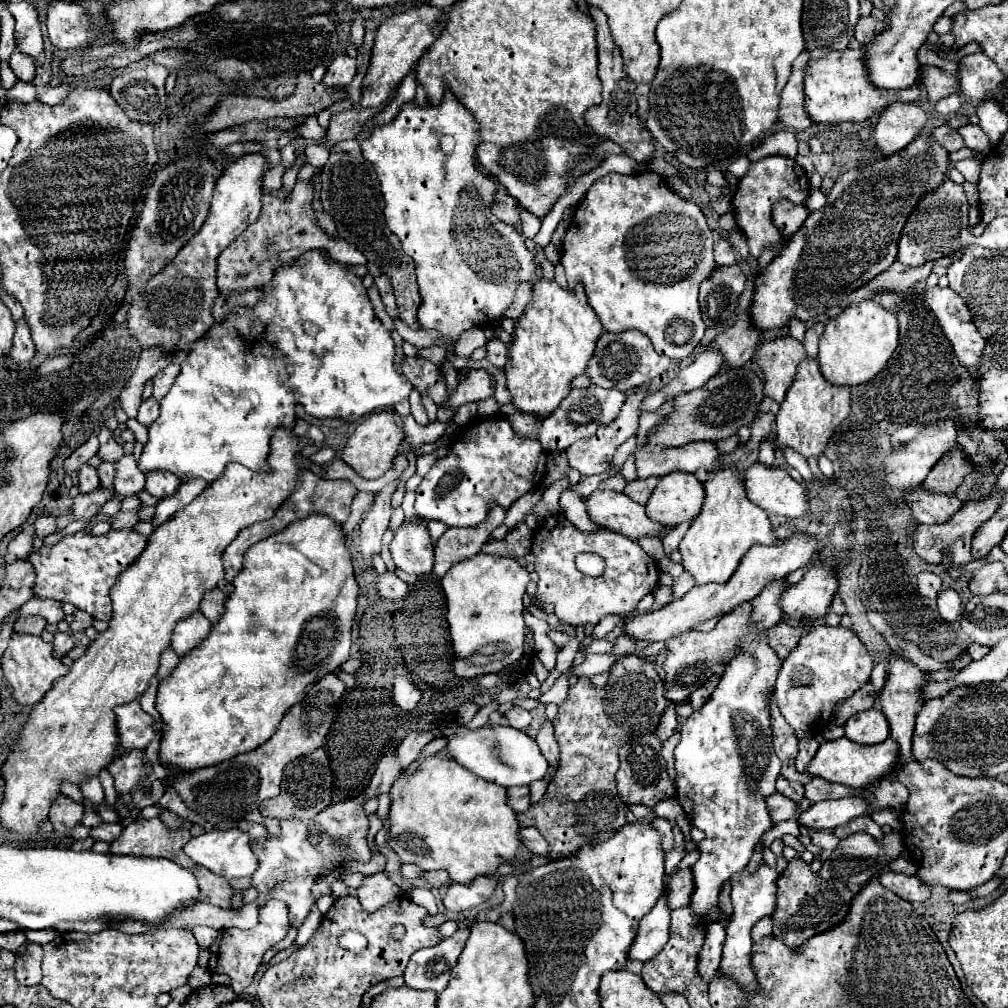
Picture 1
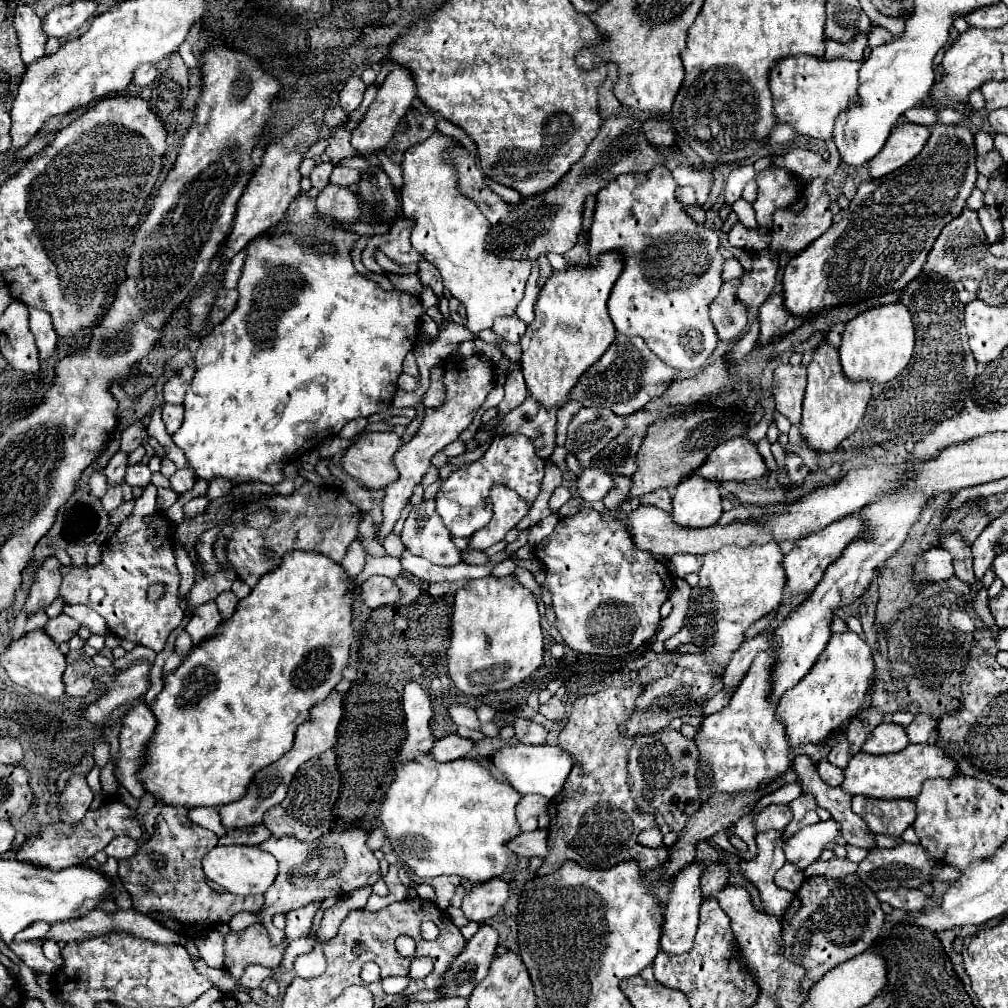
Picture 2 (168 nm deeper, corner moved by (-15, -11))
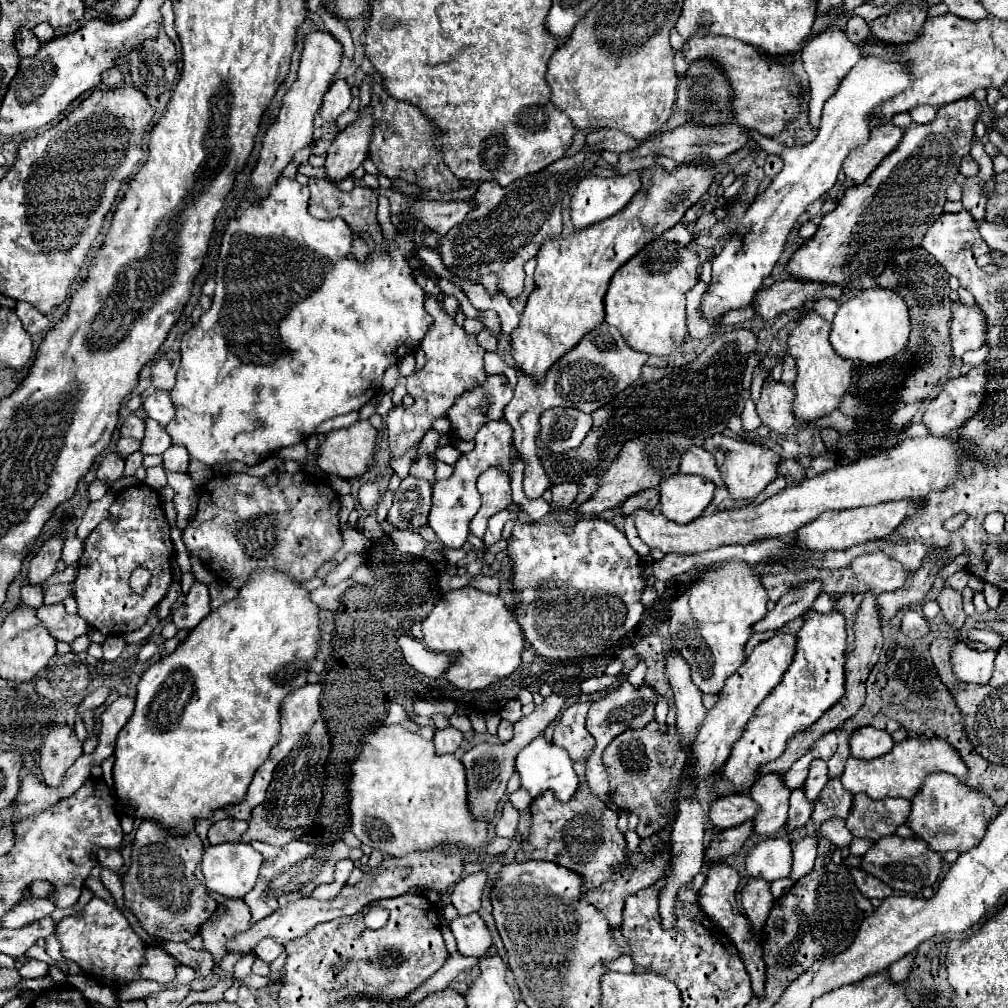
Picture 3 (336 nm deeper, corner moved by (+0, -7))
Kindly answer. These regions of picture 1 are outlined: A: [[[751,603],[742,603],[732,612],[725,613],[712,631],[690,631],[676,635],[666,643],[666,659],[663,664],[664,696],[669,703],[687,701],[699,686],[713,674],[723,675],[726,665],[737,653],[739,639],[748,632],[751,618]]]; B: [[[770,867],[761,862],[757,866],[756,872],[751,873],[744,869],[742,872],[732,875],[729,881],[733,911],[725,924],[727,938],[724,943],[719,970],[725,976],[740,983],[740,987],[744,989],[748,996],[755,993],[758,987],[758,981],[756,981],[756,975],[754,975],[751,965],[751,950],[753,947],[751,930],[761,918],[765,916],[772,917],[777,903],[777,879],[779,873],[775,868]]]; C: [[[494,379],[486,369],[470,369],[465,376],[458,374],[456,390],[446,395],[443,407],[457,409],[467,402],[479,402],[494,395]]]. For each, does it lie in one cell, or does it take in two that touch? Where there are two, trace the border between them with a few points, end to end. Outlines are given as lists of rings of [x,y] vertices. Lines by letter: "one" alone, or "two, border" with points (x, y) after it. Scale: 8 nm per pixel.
A: one
B: one
C: one

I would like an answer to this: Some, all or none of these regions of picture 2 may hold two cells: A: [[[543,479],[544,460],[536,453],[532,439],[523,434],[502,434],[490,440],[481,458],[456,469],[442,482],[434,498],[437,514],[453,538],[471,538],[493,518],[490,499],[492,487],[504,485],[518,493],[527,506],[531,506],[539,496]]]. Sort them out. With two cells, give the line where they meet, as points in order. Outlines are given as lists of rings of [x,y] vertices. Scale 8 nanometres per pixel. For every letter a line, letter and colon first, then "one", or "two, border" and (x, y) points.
A: one

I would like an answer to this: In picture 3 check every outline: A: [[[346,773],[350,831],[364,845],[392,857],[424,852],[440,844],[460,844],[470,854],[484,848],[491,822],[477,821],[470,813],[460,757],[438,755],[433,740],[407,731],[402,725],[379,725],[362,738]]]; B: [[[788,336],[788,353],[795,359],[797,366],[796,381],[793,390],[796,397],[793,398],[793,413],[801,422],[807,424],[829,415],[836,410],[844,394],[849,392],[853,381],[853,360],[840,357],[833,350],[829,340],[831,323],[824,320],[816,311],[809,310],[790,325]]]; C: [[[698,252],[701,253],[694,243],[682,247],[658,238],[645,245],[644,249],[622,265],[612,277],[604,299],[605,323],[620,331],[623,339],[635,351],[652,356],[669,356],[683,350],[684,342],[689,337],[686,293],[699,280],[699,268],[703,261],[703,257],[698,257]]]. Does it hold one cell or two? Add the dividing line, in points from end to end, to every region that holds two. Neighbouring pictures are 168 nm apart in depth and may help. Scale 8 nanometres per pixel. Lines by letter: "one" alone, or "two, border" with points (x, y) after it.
A: one
B: one
C: one

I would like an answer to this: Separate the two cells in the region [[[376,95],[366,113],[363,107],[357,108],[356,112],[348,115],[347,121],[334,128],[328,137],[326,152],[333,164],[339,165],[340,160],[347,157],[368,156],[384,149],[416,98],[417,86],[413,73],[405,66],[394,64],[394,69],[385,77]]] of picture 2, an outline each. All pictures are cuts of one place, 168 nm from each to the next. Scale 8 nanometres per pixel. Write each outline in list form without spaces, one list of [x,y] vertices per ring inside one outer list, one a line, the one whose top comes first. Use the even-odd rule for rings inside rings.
[[[394,64],[394,69],[385,77],[385,81],[381,83],[376,95],[377,97],[363,116],[361,124],[351,132],[350,144],[360,156],[375,154],[376,151],[384,149],[385,145],[391,141],[397,125],[409,111],[417,95],[413,73],[405,66]]]
[[[363,107],[357,108],[356,112],[348,115],[347,121],[334,128],[332,134],[328,137],[326,152],[331,157],[330,160],[333,164],[339,165],[341,159],[357,156],[356,150],[350,144],[350,136],[351,132],[361,124],[363,116],[365,116]]]

